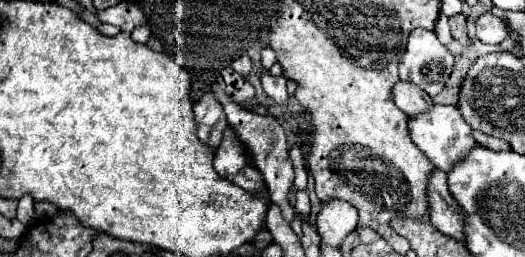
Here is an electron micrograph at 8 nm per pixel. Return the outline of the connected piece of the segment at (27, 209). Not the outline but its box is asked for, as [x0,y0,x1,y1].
[17,195,33,225]

